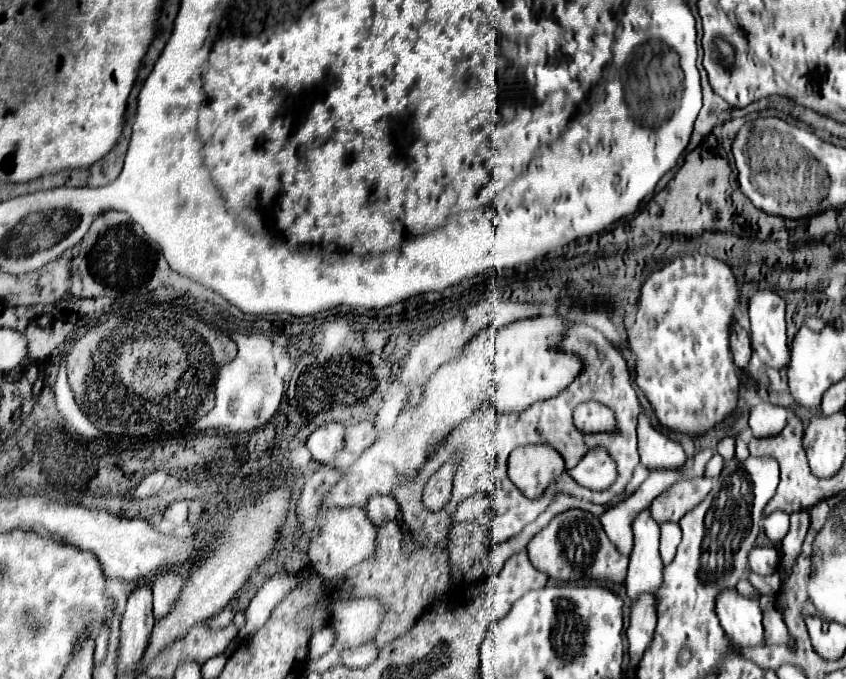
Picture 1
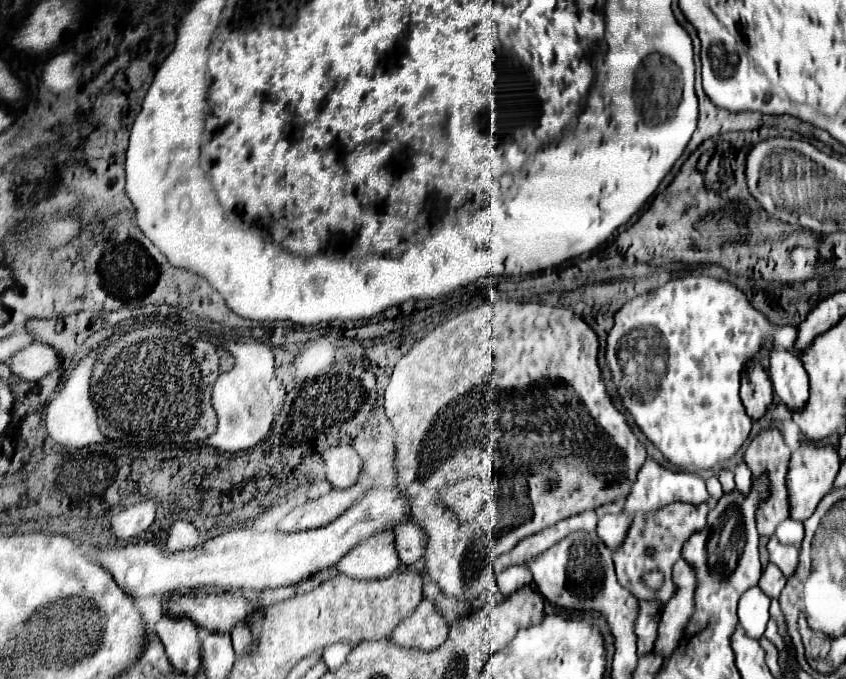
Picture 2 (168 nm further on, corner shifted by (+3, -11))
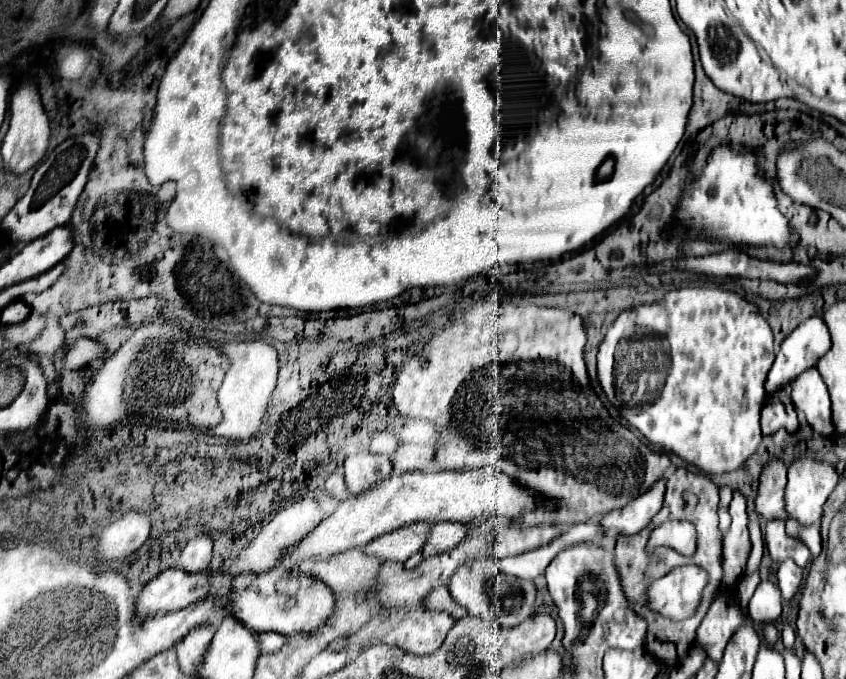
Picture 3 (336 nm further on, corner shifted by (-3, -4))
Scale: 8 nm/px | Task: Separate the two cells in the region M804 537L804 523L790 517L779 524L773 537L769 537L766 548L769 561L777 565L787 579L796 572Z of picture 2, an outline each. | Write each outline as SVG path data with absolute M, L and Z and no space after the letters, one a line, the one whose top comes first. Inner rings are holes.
M788 517L777 527L775 537L778 538L781 545L800 549L805 537L804 523Z
M773 535L769 537L767 551L769 553L769 561L780 568L783 575L790 578L796 572L800 549L781 545L778 538Z

